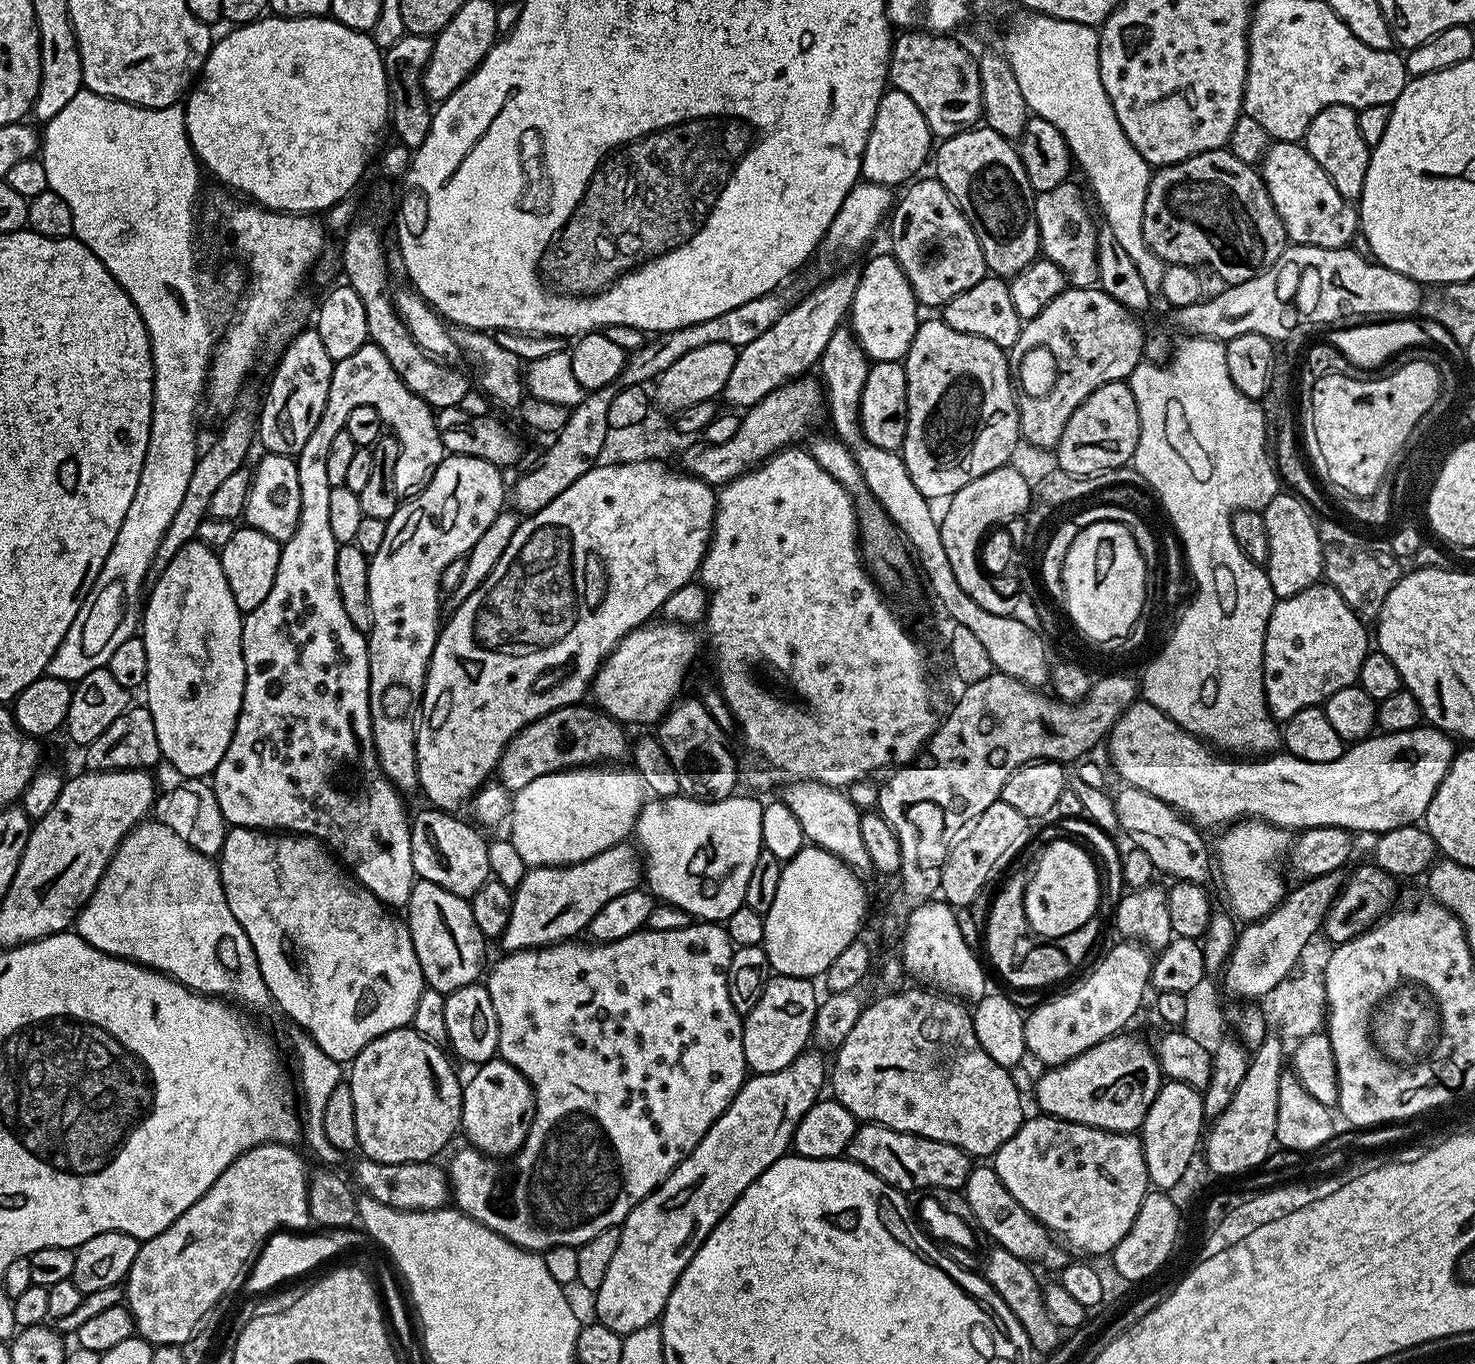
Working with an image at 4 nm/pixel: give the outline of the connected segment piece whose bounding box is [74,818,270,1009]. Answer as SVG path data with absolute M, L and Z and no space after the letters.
M145 819L126 834L114 858L106 866L94 894L76 917L74 931L90 946L173 976L195 992L235 1002L245 1009L269 1007L268 987L262 978L254 946L250 946L246 930L238 918L234 918L230 902L226 902L217 861L182 842L182 838L178 838L178 834L174 834L174 830L161 820Z

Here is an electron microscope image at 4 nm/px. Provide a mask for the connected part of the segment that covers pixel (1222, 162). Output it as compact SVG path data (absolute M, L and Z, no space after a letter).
M1227 147L1218 150L1210 150L1202 154L1194 154L1177 164L1166 164L1157 167L1153 171L1148 189L1146 190L1146 206L1142 210L1142 238L1146 238L1146 246L1165 265L1186 264L1195 266L1197 264L1209 264L1225 279L1227 285L1246 282L1258 274L1262 274L1284 253L1285 248L1289 247L1290 241L1286 234L1286 226L1282 226L1282 218L1278 218L1278 210L1274 210L1274 202L1270 202L1270 194L1264 185L1264 178L1253 165L1239 161Z

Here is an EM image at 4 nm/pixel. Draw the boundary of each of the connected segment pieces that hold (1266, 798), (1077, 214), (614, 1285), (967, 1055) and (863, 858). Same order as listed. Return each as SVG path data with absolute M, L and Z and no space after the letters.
M1143 698L1137 699L1120 715L1106 737L1107 744L1112 764L1127 787L1154 794L1201 829L1219 829L1251 818L1285 830L1338 826L1353 834L1379 834L1423 821L1430 798L1434 798L1458 751L1453 737L1439 732L1437 728L1421 726L1414 730L1373 734L1367 740L1355 741L1345 747L1334 762L1306 762L1287 754L1268 754L1256 759L1229 758L1217 754L1207 743L1175 724L1166 714L1162 714L1162 710Z
M1065 182L1054 186L1054 190L1046 190L1036 196L1036 221L1040 235L1040 250L1043 259L1054 262L1058 270L1062 270L1065 281L1073 288L1095 288L1099 278L1098 254L1096 253L1096 234L1098 224L1092 221L1084 200L1080 197L1080 188L1073 182Z
M805 1050L801 1052L798 1058L794 1058L794 1062L790 1062L790 1066L782 1066L782 1070L774 1070L773 1072L761 1072L752 1074L744 1081L744 1085L738 1090L738 1094L730 1102L730 1106L723 1112L714 1122L714 1126L710 1126L710 1130L698 1142L698 1146L694 1146L692 1153L672 1171L663 1182L654 1189L651 1194L642 1202L638 1202L634 1206L634 1210L630 1210L630 1214L619 1225L620 1241L618 1242L618 1251L614 1253L614 1258L610 1262L610 1267L606 1269L606 1278L602 1281L602 1286L594 1293L596 1300L596 1316L595 1319L602 1326L606 1326L610 1330L614 1330L619 1336L626 1337L634 1330L642 1330L642 1326L650 1326L657 1323L663 1317L664 1307L670 1298L670 1294L674 1290L674 1286L678 1282L678 1278L686 1270L686 1266L690 1262L690 1258L694 1258L694 1254L702 1246L702 1242L714 1230L714 1226L723 1216L730 1210L730 1206L734 1206L734 1202L747 1188L754 1183L758 1177L770 1166L774 1166L774 1162L778 1162L789 1149L792 1148L792 1139L798 1130L798 1122L802 1122L802 1118L806 1114L806 1110L810 1110L810 1106L814 1106L816 1101L821 1099L823 1090L826 1088L826 1060L820 1056L821 1053L816 1050Z
M908 986L903 992L881 997L865 1007L858 1022L854 1022L854 1030L850 1030L842 1046L835 1049L836 1061L830 1064L831 1095L846 1106L857 1121L950 1142L973 1158L991 1157L1020 1129L1026 1113L1020 1109L1020 1092L1012 1081L1013 1073L998 1066L998 1062L982 1050L982 1042L978 1042L978 1034L974 1034L971 1011L959 999L920 986Z
M813 780L791 781L785 785L780 799L791 810L803 830L805 839L817 848L834 854L842 861L859 880L871 881L875 868L866 852L865 842L861 835L861 811L841 789Z

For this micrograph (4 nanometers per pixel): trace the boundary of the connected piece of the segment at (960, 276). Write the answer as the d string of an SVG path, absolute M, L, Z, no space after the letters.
M935 178L919 180L907 185L908 193L901 200L899 197L890 213L890 252L902 266L917 301L925 309L939 309L948 304L950 298L962 294L962 290L978 286L978 282L989 275L989 270L982 258L982 246L978 246L978 238L970 222L952 201L952 195Z

